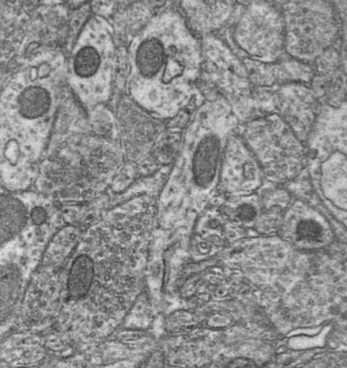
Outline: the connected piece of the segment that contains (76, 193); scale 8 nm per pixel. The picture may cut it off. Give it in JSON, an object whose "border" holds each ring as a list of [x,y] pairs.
{"border":[[[63,84],[59,88],[59,106],[53,128],[31,189],[44,194],[58,205],[84,204],[100,193],[109,192],[113,178],[125,162],[124,147],[115,112],[107,103],[98,103],[93,108],[84,108],[72,90]]]}

